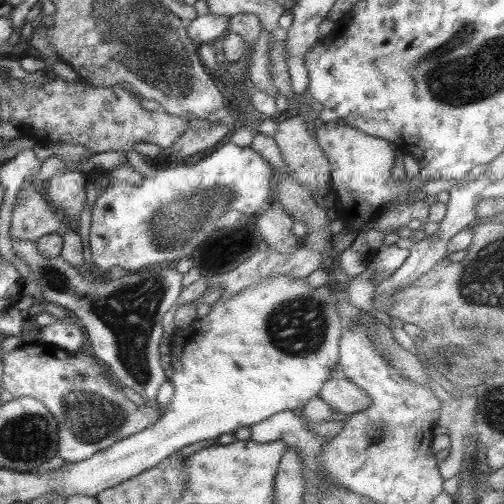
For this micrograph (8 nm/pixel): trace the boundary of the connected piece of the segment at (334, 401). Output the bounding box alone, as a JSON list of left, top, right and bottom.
[316,378,369,415]

